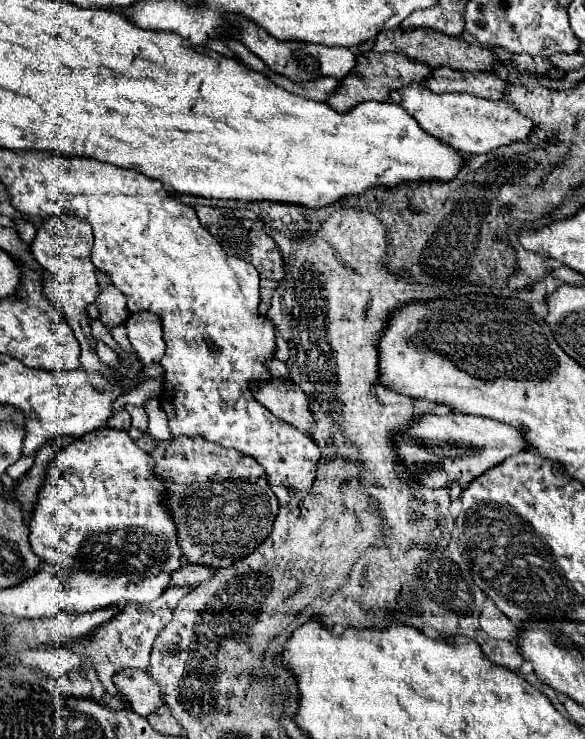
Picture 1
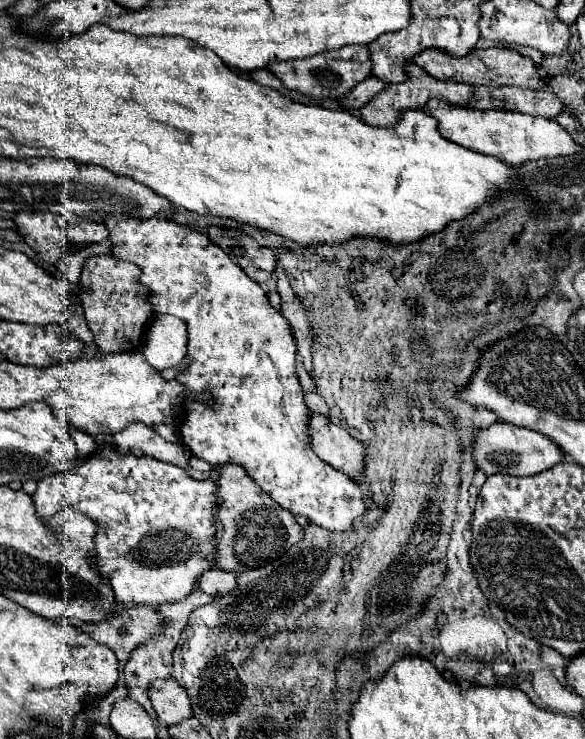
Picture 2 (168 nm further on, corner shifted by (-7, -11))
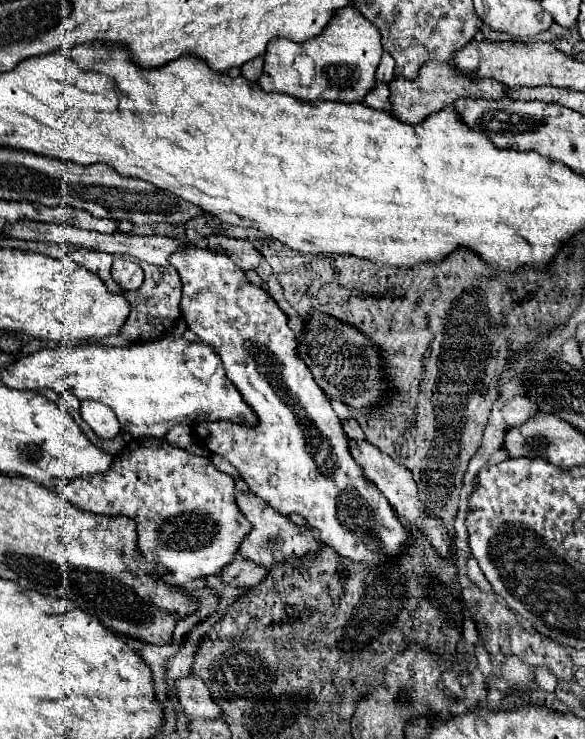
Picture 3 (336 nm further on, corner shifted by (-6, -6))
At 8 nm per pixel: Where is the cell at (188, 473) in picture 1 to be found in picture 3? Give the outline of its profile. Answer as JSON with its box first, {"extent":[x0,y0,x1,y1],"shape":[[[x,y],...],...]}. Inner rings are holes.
{"extent":[236,492,318,566],"shape":[[[238,492],[236,494],[238,498],[238,508],[242,510],[242,516],[252,524],[252,530],[250,534],[246,534],[238,554],[246,560],[252,560],[260,566],[270,566],[270,564],[276,564],[276,562],[292,562],[308,552],[314,552],[318,550],[318,538],[316,534],[312,532],[312,528],[308,526],[296,526],[290,522],[288,516],[282,516],[282,514],[272,514],[270,506],[266,506],[266,502],[262,502],[262,498],[258,498],[256,494],[252,492]]]}

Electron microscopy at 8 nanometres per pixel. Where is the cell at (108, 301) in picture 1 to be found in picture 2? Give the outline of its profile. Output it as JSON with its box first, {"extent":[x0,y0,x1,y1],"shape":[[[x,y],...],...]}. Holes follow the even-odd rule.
{"extent":[79,255,153,353],"shape":[[[111,255],[89,257],[83,261],[79,281],[85,285],[81,293],[85,319],[93,331],[93,339],[103,353],[123,353],[137,351],[143,347],[145,331],[153,319],[153,307],[149,305],[149,287],[137,283],[141,275],[139,265],[131,261],[121,261]]]}

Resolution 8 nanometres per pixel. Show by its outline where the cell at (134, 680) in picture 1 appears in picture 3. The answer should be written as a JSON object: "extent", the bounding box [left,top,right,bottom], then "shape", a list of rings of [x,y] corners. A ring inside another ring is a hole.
{"extent":[176,676,220,720],"shape":[[[186,676],[176,680],[176,698],[178,704],[182,706],[184,714],[194,720],[194,718],[218,718],[220,708],[212,702],[210,692],[206,684],[198,676]]]}

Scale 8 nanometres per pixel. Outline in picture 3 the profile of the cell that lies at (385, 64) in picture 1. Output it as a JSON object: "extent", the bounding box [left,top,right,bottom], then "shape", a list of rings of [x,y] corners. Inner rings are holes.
{"extent":[390,62,506,124],"shape":[[[426,62],[416,80],[408,80],[402,76],[396,76],[390,84],[390,114],[406,124],[418,124],[428,114],[440,112],[446,106],[452,106],[458,98],[484,98],[484,100],[496,100],[506,96],[506,88],[494,80],[470,80],[460,76],[450,64],[446,62]]]}

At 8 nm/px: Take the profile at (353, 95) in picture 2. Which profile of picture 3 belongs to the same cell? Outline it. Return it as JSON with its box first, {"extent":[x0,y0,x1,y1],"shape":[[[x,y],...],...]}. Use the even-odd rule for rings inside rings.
{"extent":[376,52,394,84],"shape":[[[388,52],[382,54],[382,62],[376,70],[376,84],[388,84],[394,78],[394,60]]]}

